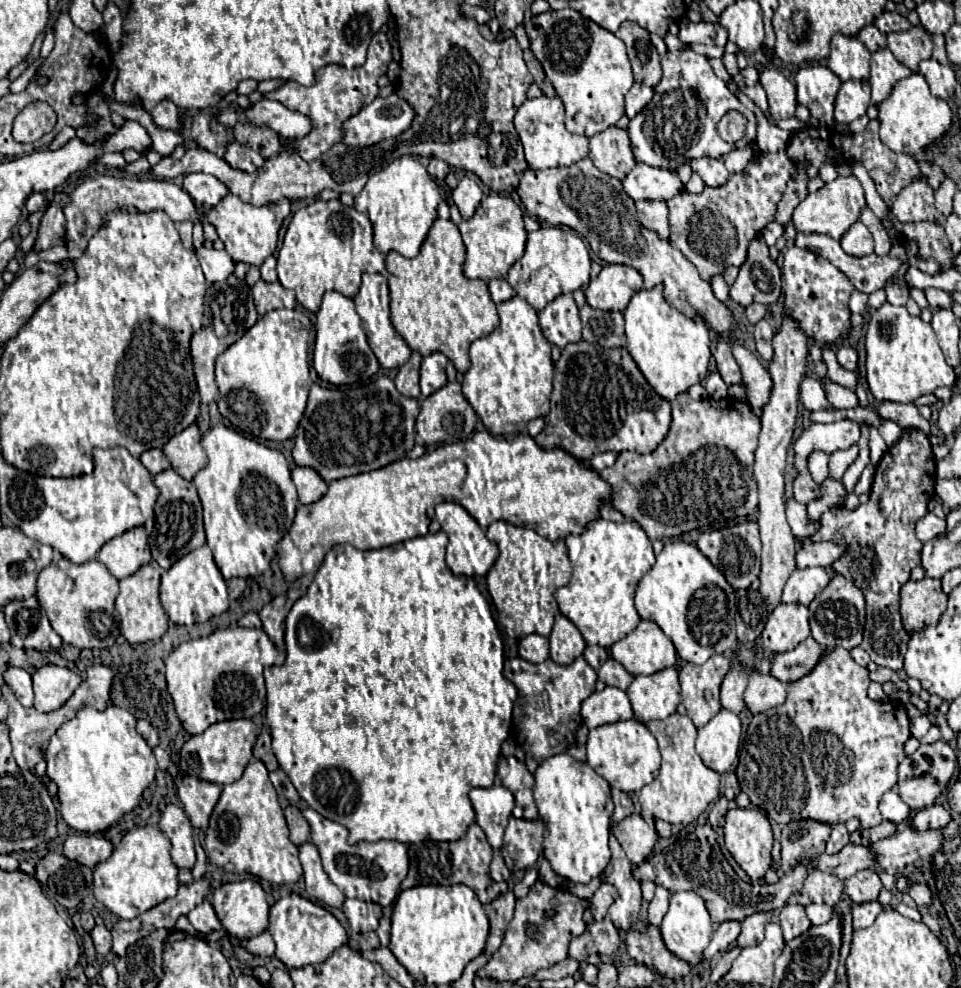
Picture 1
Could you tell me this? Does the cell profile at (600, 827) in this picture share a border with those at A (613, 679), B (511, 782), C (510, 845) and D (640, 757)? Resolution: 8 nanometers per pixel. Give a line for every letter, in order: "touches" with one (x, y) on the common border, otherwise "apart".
A: apart
B: touches (533, 796)
C: touches (542, 834)
D: touches (599, 774)

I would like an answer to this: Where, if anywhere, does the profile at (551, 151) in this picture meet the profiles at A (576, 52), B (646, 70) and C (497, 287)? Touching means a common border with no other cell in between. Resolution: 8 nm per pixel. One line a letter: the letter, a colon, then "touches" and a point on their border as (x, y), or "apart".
A: touches (564, 120)
B: apart
C: apart

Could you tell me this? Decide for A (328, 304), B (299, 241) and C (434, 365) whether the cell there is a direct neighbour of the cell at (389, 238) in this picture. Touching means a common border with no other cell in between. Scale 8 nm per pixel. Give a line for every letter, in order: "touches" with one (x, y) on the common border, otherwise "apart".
A: apart
B: touches (371, 227)
C: apart

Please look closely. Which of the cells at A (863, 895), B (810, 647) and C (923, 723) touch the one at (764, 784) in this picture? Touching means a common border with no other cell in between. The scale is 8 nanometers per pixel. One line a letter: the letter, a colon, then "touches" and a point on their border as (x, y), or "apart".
A: apart
B: touches (808, 671)
C: touches (909, 727)

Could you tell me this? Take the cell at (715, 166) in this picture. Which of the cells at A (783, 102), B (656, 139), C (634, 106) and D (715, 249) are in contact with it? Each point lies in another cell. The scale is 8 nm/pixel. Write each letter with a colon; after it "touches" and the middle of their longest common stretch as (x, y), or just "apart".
A: apart
B: touches (705, 156)
C: apart
D: touches (718, 185)

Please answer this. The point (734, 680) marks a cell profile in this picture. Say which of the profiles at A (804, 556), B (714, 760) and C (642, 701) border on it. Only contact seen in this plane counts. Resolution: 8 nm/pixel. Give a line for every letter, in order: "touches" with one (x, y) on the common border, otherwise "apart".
A: apart
B: touches (730, 710)
C: apart

